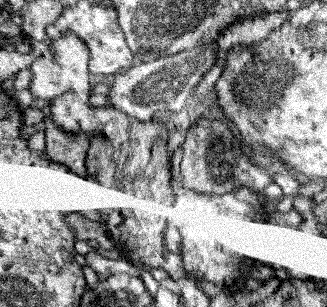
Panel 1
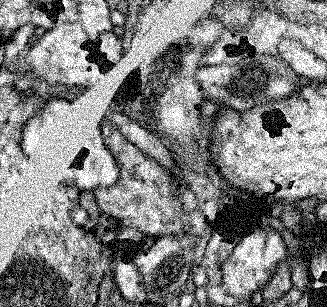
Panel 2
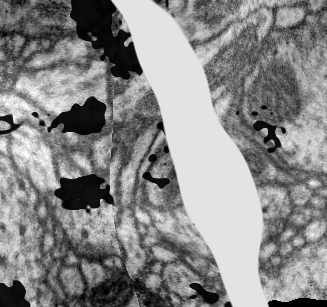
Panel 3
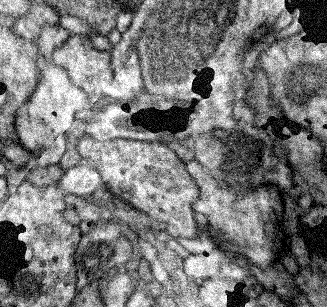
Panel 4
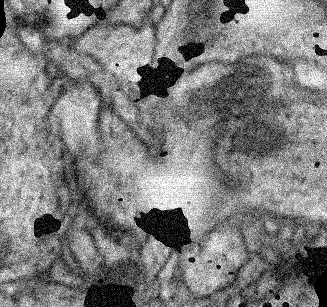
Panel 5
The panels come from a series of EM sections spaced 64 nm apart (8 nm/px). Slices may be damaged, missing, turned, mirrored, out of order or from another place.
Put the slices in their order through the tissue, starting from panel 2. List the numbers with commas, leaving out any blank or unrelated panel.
2, 5, 3, 1, 4

